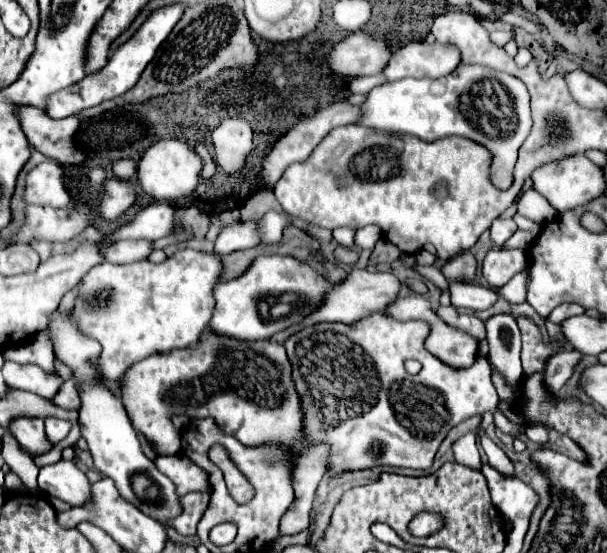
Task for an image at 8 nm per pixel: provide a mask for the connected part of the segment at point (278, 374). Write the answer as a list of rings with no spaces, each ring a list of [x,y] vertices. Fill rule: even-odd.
[[[204,329],[198,343],[188,345],[184,349],[172,349],[168,353],[154,353],[146,359],[128,367],[120,385],[122,401],[130,415],[130,421],[138,433],[142,433],[156,455],[175,455],[181,450],[181,436],[173,436],[172,417],[188,415],[190,419],[210,417],[216,421],[218,429],[226,435],[232,435],[246,447],[262,447],[276,445],[280,449],[292,451],[292,485],[294,485],[294,501],[280,519],[280,533],[296,533],[310,525],[310,511],[314,503],[314,493],[318,483],[322,481],[330,457],[328,443],[308,441],[304,435],[304,415],[300,407],[300,395],[292,381],[292,365],[288,361],[284,345],[272,339],[260,341],[240,341],[226,335],[218,335],[212,329]]]

